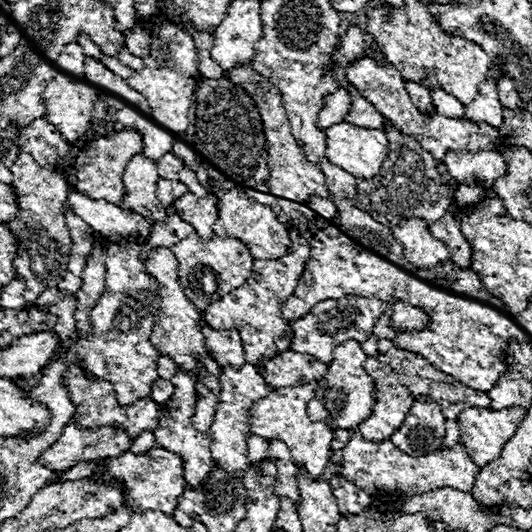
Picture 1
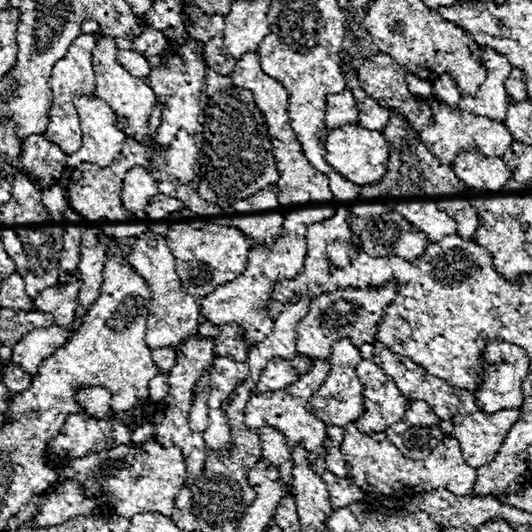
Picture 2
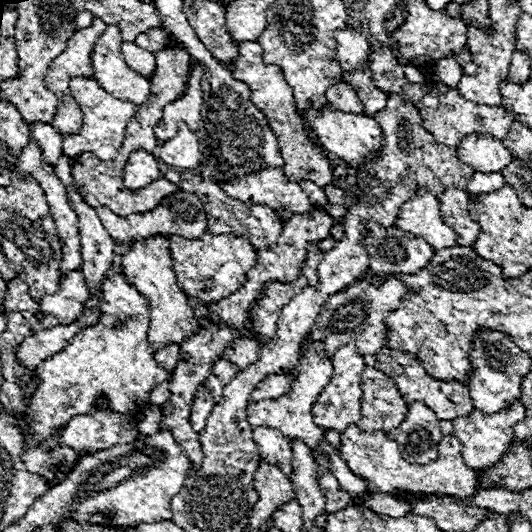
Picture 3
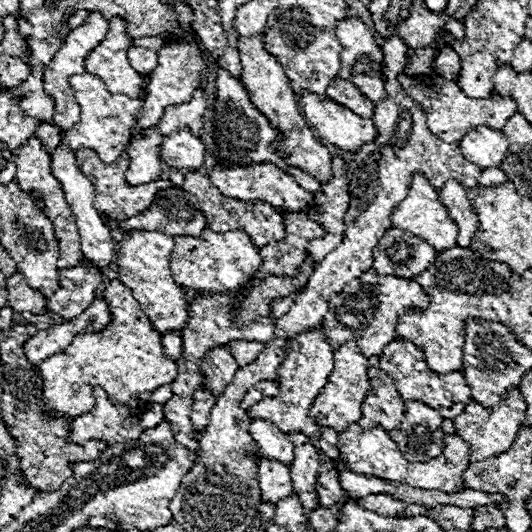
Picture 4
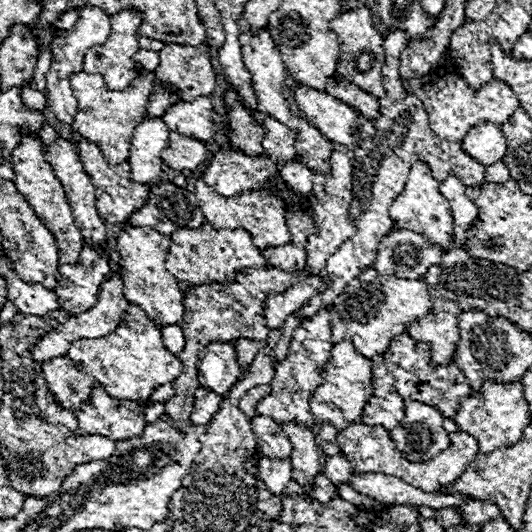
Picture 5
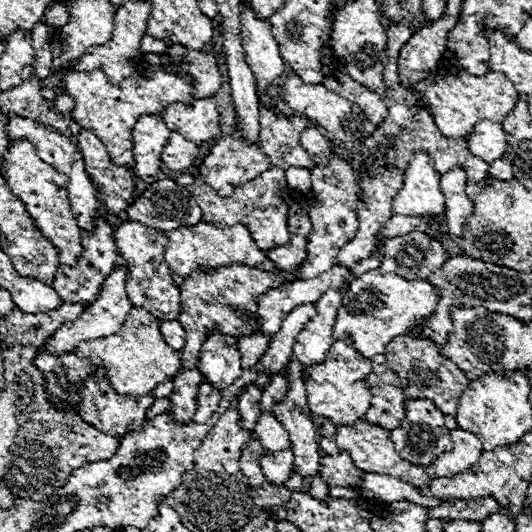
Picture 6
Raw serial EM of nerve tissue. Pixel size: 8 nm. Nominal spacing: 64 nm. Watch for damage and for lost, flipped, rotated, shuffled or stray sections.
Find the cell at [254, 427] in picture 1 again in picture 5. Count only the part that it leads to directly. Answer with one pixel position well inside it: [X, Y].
[310, 351]

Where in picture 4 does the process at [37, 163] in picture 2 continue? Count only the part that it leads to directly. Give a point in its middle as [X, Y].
[50, 136]

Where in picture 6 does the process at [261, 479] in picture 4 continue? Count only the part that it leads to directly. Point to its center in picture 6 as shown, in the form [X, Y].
[278, 467]

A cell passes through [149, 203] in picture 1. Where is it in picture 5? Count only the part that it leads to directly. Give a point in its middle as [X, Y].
[150, 139]

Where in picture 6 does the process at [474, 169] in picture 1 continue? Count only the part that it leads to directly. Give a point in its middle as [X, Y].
[488, 140]

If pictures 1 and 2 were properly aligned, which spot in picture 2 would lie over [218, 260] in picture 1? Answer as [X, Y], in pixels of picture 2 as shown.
[213, 254]

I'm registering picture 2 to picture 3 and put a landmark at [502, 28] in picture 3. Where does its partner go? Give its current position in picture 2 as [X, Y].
[502, 32]

